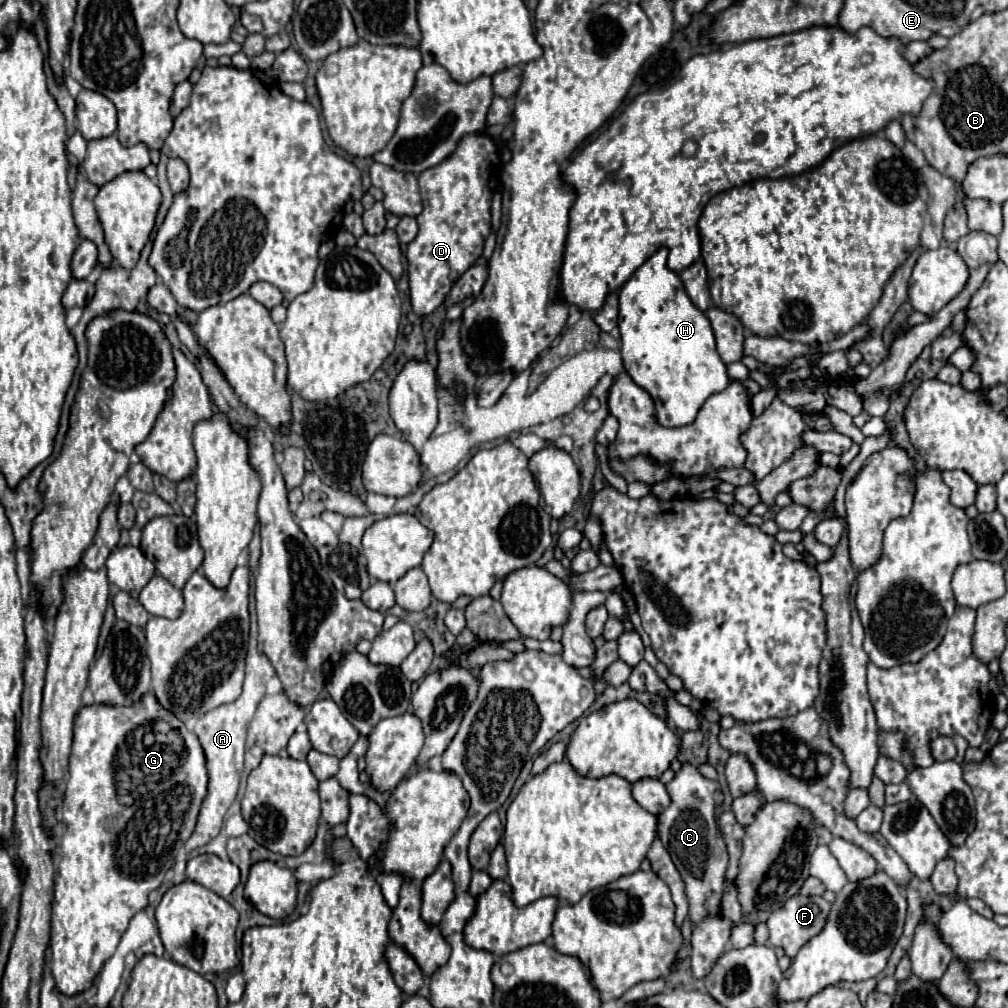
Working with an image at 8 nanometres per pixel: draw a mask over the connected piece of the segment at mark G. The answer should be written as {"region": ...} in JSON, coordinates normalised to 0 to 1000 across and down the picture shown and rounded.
{"region":[[[151,686],[135,701],[81,701],[73,717],[69,773],[63,789],[62,828],[58,832],[58,870],[52,898],[50,963],[62,987],[77,987],[91,979],[103,955],[113,947],[129,912],[145,902],[147,886],[159,880],[173,852],[190,828],[198,797],[204,789],[202,747],[192,727],[169,705],[163,705]]]}

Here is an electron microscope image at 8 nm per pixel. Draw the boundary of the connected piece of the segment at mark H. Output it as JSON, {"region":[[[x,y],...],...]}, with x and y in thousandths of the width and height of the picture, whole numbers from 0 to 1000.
{"region":[[[655,245],[615,289],[615,350],[619,366],[649,396],[649,414],[659,424],[685,422],[698,398],[718,388],[726,374],[710,348],[700,311],[681,293],[677,277],[661,265],[663,247]]]}

